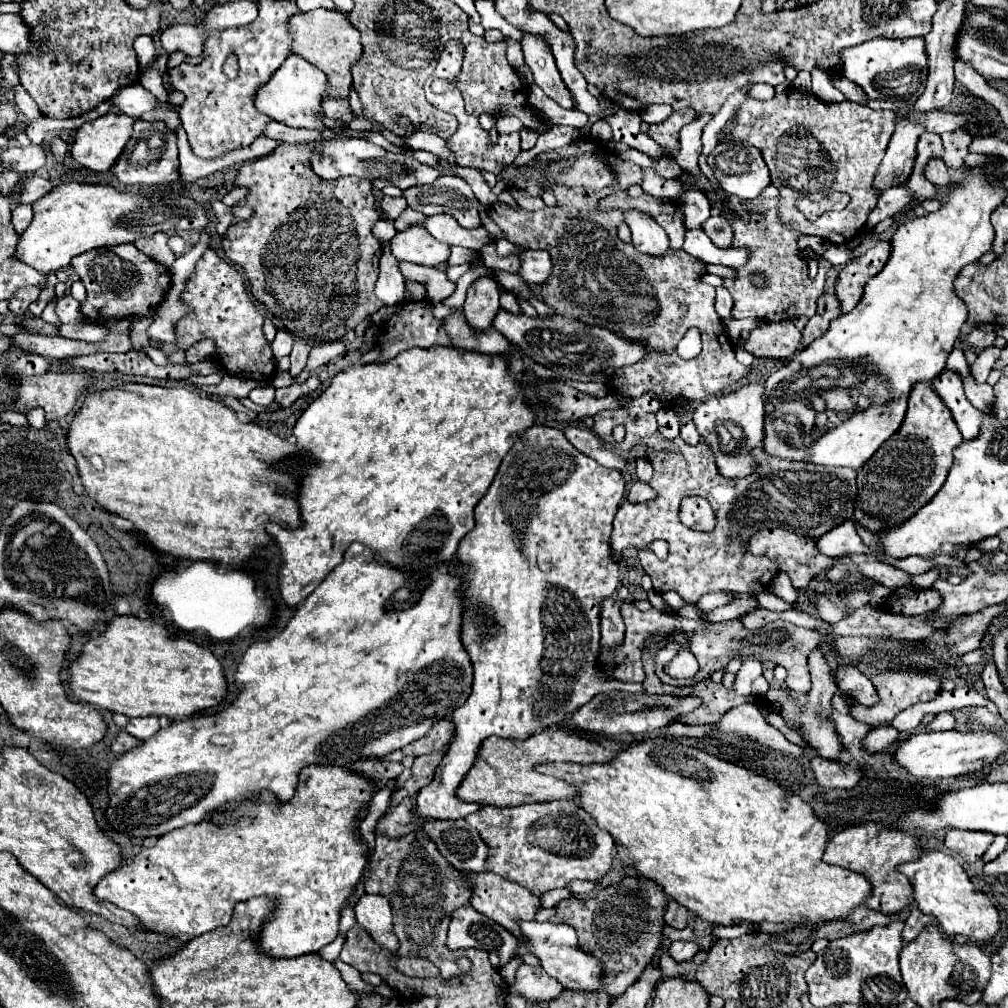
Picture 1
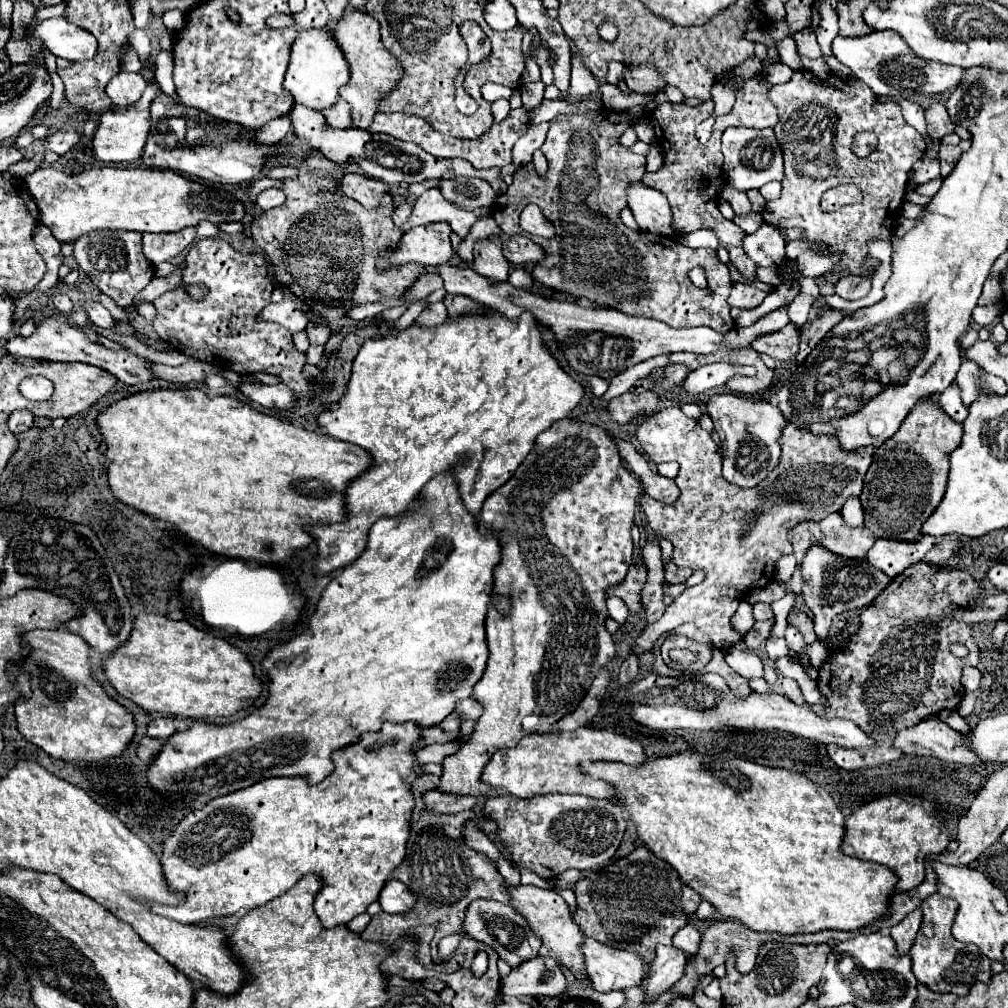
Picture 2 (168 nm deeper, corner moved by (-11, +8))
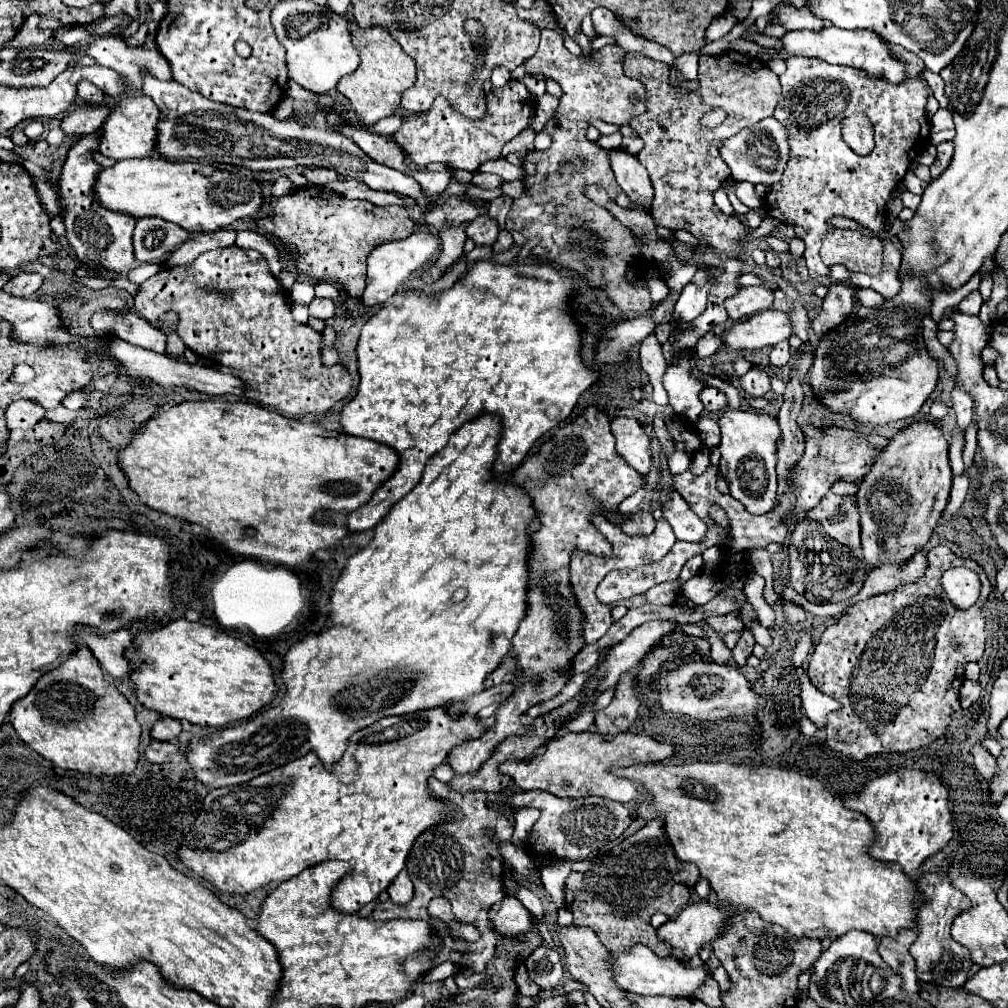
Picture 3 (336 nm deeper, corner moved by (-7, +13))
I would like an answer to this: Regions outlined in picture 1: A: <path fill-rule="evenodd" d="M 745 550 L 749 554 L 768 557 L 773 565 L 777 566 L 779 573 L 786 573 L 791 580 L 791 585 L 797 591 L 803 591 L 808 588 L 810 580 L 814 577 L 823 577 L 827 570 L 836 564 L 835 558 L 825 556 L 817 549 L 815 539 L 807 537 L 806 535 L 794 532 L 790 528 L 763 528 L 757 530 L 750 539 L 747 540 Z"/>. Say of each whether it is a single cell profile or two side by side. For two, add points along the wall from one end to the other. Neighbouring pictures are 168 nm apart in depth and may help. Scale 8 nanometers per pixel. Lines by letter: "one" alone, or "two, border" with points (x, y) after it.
A: one

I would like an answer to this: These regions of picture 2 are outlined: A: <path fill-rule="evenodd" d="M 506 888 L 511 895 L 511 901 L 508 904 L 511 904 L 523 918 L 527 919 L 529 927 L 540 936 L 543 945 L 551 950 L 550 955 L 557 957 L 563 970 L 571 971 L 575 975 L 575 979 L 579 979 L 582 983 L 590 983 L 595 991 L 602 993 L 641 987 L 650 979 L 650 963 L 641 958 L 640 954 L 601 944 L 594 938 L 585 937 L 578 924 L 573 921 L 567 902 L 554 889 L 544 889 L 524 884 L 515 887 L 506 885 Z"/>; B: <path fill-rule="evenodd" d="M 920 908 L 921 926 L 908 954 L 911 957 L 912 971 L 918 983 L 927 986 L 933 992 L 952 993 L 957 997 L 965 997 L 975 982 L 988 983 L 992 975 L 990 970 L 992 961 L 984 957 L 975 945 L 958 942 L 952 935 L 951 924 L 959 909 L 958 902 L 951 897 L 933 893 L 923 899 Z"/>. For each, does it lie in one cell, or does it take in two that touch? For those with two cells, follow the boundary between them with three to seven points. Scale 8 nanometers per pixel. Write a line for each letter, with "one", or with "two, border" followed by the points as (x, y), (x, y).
A: two, border (586, 937), (581, 944), (581, 951), (585, 971), (590, 982)
B: one

